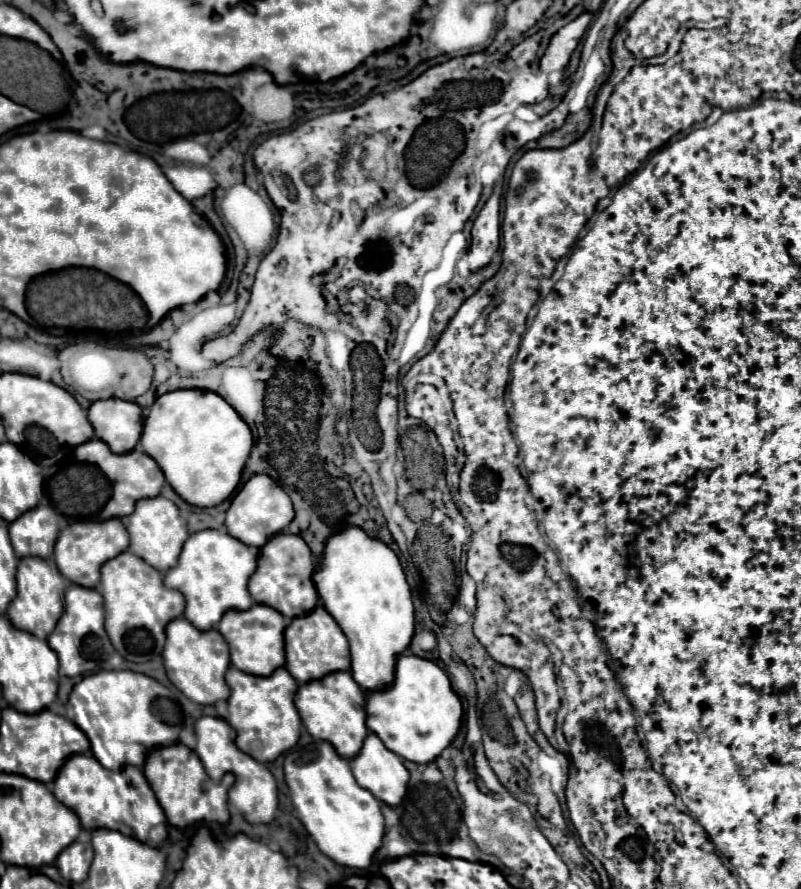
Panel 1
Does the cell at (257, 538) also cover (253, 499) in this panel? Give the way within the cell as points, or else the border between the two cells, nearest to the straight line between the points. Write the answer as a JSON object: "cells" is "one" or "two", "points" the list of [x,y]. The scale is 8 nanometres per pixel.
{"cells":"one","points":[[256,519]]}

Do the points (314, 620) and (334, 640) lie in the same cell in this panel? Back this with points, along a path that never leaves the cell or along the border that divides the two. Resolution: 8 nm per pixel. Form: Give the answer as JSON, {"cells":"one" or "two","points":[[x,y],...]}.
{"cells":"one","points":[[325,631]]}

